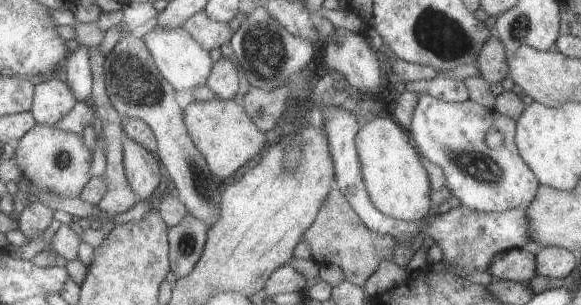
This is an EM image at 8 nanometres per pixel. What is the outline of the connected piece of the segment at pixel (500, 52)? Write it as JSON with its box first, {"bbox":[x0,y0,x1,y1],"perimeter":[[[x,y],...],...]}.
{"bbox":[476,35,509,84],"perimeter":[[[496,35],[489,38],[477,56],[476,67],[479,69],[480,77],[489,84],[503,82],[509,74],[507,56],[503,42]]]}

